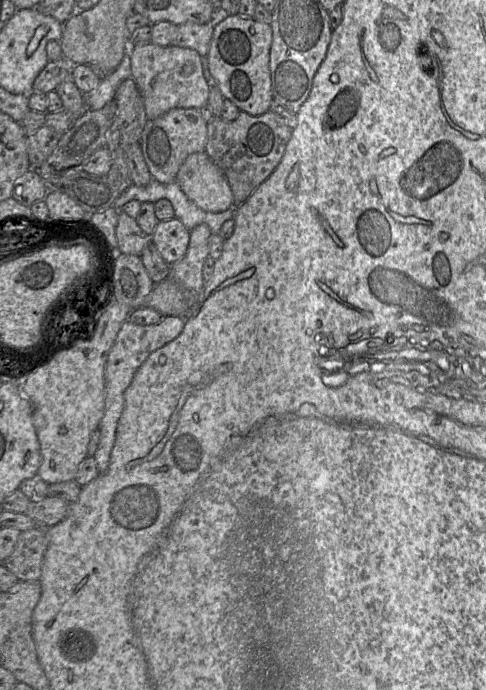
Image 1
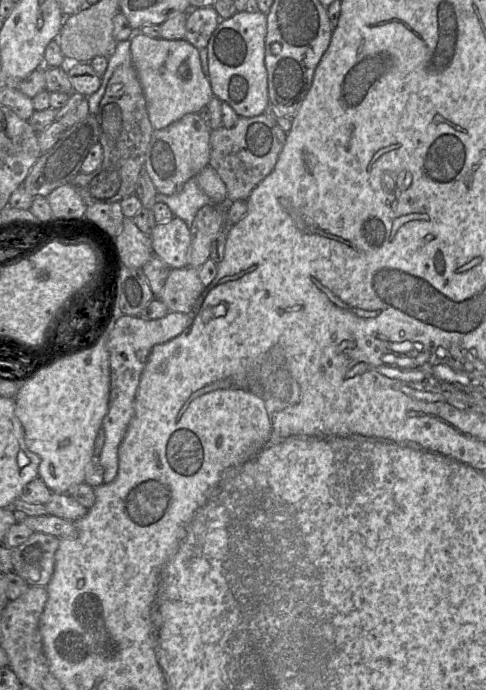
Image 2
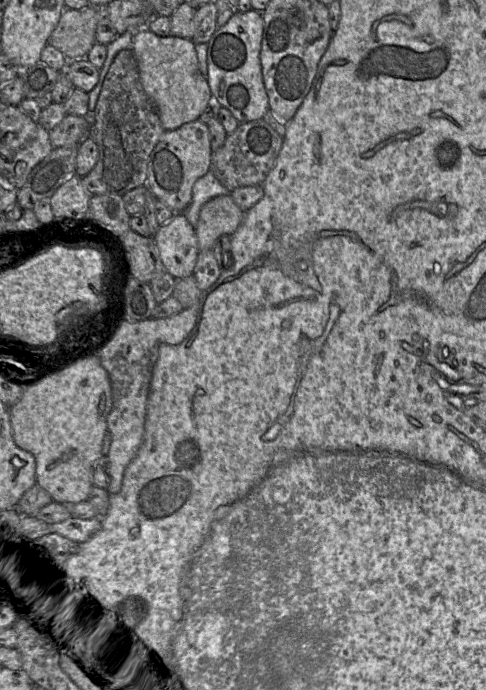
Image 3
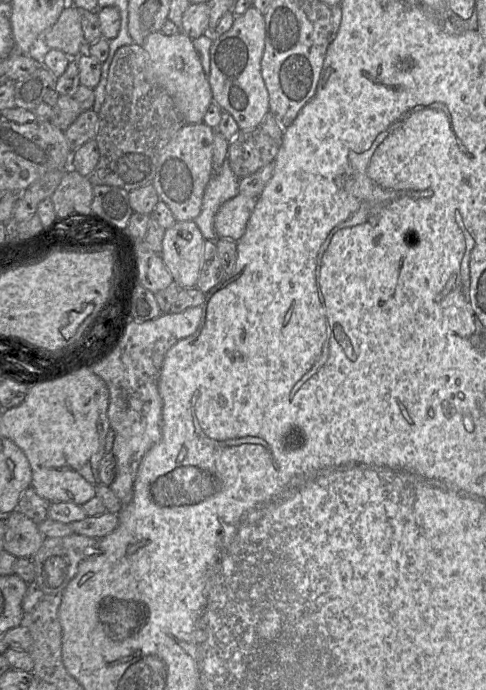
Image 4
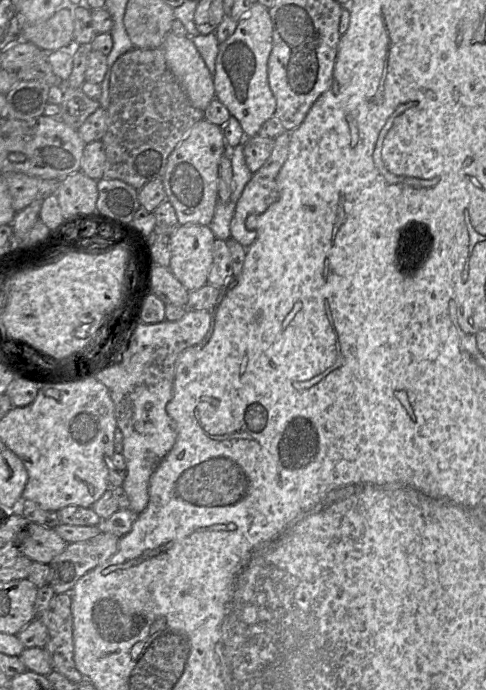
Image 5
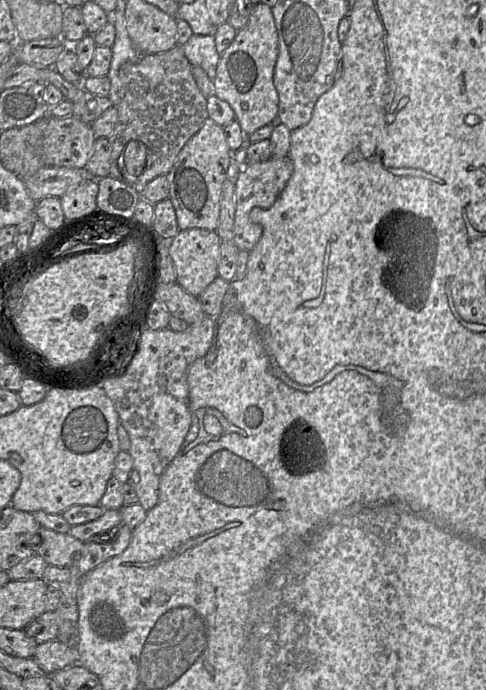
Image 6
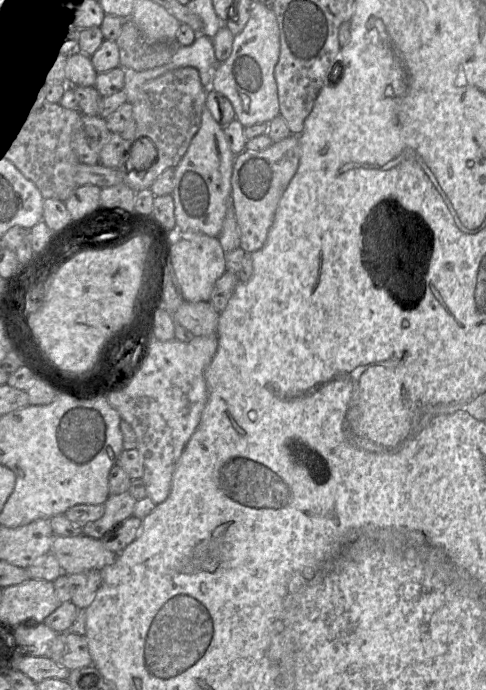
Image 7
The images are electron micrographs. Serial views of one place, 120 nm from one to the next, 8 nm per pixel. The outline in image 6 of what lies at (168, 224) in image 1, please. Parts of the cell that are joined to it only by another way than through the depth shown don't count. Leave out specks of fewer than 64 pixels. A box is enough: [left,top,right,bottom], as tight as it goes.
[170,228,221,297]

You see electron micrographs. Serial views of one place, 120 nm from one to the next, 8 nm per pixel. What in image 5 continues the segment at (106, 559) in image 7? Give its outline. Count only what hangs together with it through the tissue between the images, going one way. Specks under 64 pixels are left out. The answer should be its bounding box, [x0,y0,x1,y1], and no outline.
[19,522,67,564]

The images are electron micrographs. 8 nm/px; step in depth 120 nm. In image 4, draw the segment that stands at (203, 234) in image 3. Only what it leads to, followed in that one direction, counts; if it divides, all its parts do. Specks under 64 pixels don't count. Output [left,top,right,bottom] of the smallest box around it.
[214,194,257,241]

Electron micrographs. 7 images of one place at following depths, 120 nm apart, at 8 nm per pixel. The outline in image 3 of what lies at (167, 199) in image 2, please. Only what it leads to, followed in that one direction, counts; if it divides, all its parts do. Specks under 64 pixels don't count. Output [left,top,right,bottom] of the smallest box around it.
[182,170,229,229]

